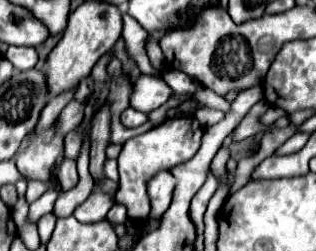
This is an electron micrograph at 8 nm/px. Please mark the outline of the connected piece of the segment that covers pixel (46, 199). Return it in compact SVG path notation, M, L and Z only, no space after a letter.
M49 191L49 193L41 195L37 201L33 201L33 203L29 205L27 221L37 225L37 221L39 221L43 215L51 213L51 207L53 207L53 203L55 203L55 197L57 197L57 195L59 195L59 191Z

